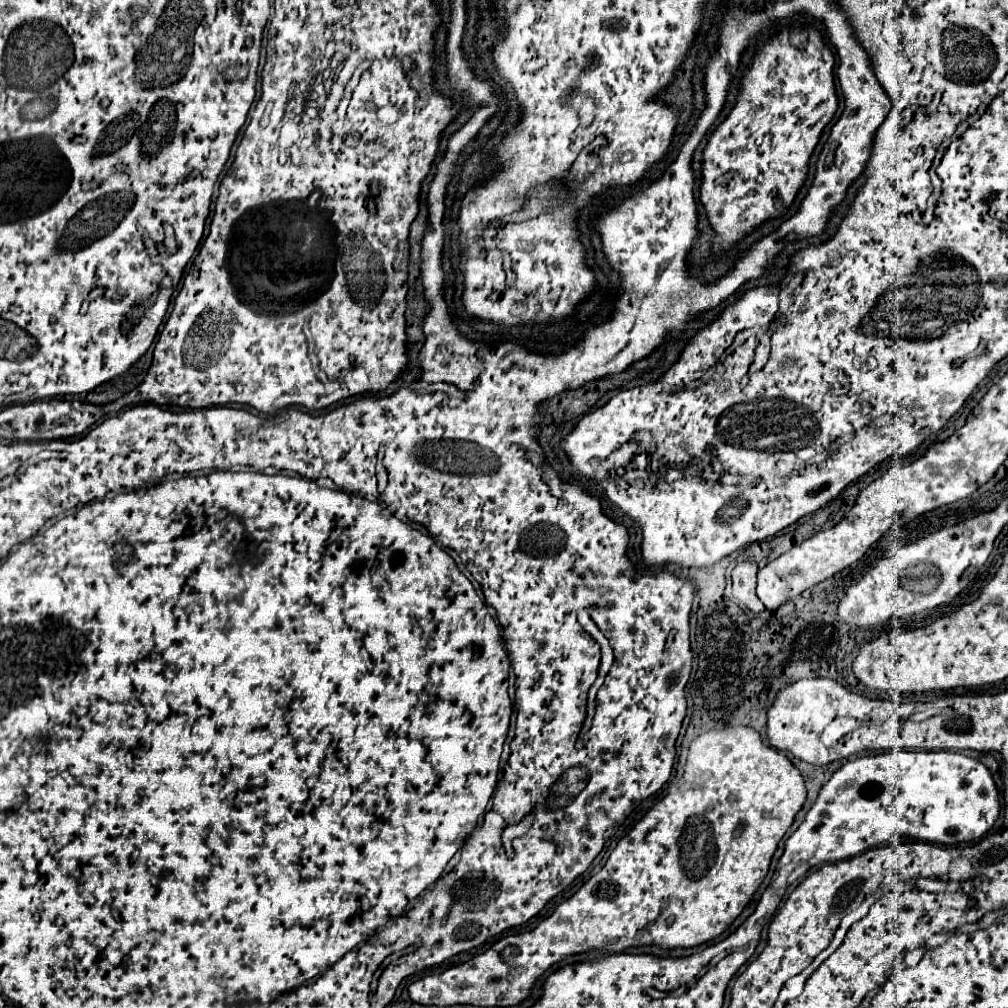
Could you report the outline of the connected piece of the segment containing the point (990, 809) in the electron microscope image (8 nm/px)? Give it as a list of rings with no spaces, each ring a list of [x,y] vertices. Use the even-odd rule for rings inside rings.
[[[886,751],[878,755],[858,757],[844,763],[820,789],[812,809],[800,827],[788,837],[780,863],[792,863],[794,869],[787,883],[804,877],[812,867],[828,861],[854,857],[870,847],[888,843],[894,835],[910,835],[914,839],[936,845],[964,845],[980,841],[994,825],[1000,813],[998,789],[990,771],[976,759],[952,751]]]

